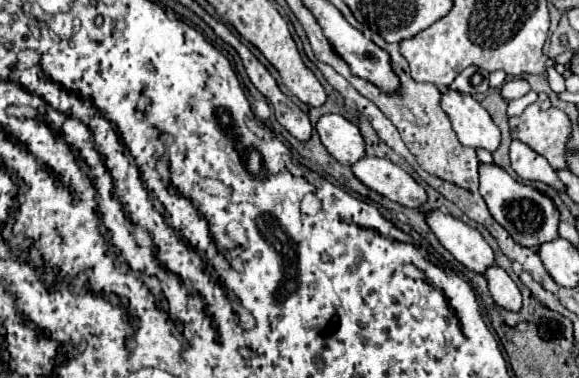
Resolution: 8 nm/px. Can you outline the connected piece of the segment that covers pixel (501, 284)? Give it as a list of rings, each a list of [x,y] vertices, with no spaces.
[[[499,266],[487,268],[485,278],[489,282],[491,296],[499,306],[503,306],[505,310],[511,310],[511,312],[521,310],[521,306],[523,306],[521,292],[519,292],[517,284],[511,280],[511,276],[503,268],[499,268]]]

